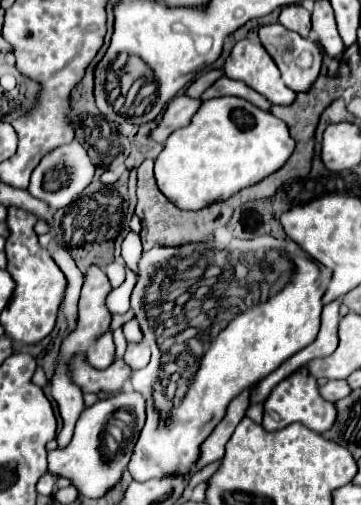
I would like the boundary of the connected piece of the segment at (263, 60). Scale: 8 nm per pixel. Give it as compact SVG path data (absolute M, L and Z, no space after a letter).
M237 42L225 62L225 76L245 80L245 84L263 94L271 104L289 106L297 98L297 94L285 86L277 64L259 42Z

